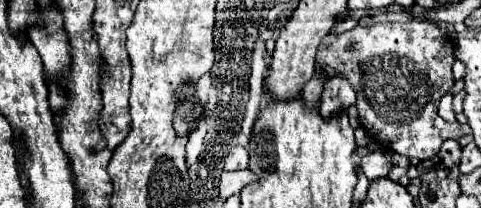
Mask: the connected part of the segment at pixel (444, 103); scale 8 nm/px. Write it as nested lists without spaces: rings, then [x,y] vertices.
[[[451,92],[444,95],[438,107],[438,114],[447,122],[455,122],[456,114],[453,111],[453,95]]]

